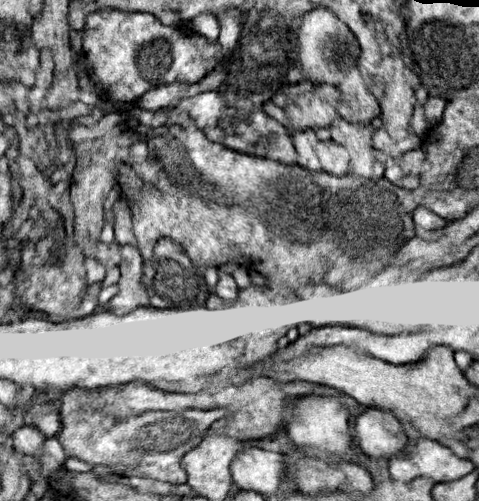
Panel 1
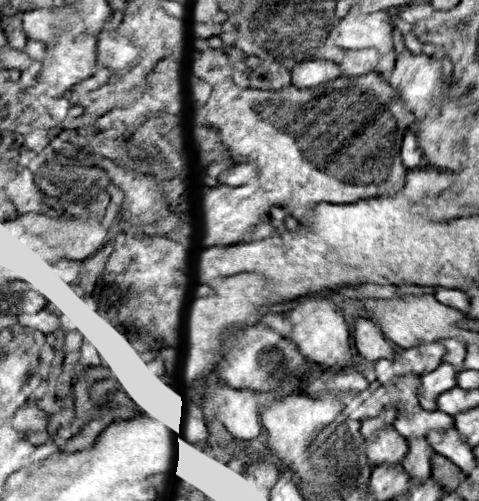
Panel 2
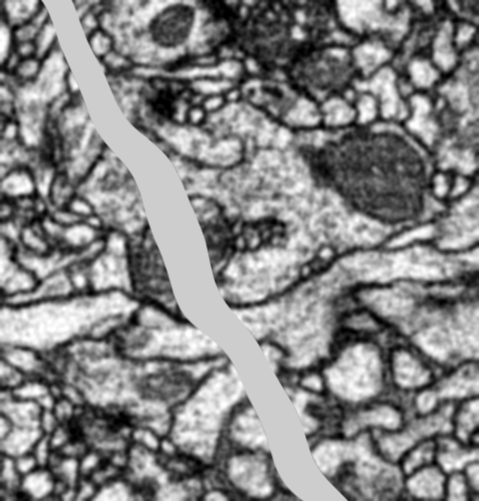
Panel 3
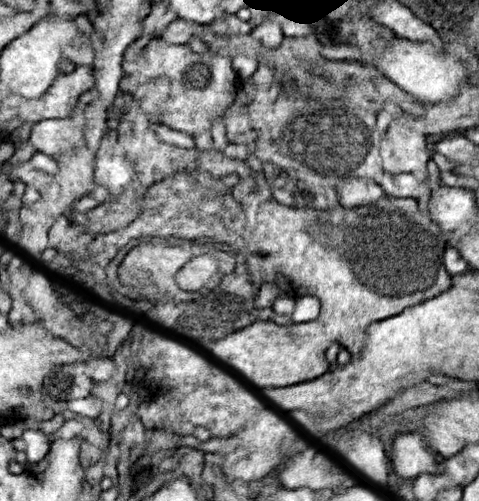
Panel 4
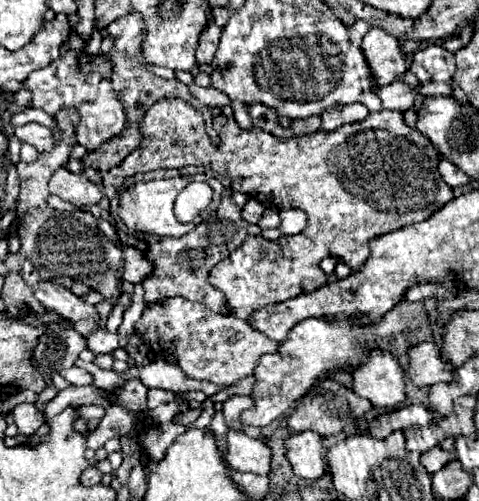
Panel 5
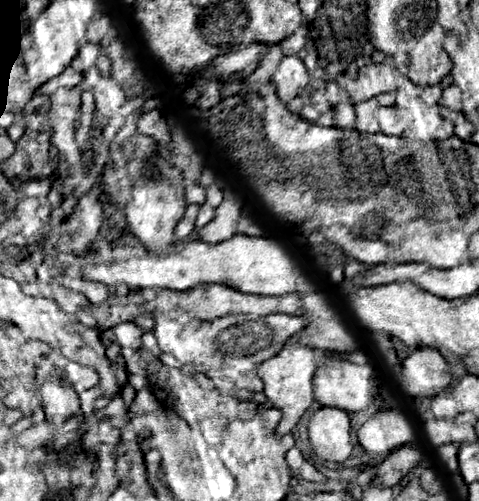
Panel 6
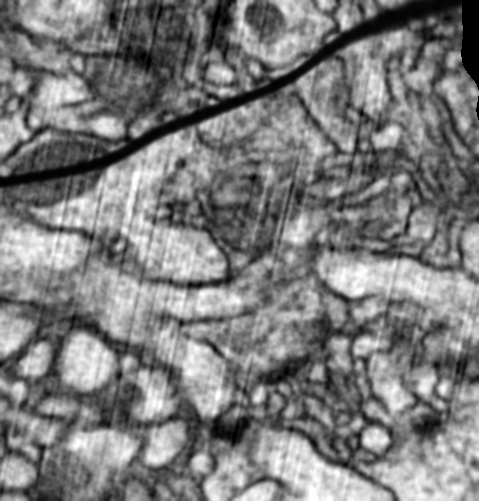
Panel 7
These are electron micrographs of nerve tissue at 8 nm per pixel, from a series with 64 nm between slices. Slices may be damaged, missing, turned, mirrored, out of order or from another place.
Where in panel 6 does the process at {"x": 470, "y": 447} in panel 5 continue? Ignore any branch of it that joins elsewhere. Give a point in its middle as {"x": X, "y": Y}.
{"x": 474, "y": 461}

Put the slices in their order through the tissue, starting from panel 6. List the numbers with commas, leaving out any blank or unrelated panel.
6, 1, 3, 7, 2, 4, 5

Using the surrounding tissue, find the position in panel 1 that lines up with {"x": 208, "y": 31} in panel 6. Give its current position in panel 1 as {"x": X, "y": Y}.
{"x": 142, "y": 67}

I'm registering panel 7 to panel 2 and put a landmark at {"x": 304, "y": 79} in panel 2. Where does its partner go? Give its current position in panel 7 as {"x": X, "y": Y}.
{"x": 112, "y": 133}

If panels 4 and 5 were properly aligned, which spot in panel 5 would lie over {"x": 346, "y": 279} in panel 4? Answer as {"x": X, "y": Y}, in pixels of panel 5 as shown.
{"x": 333, "y": 193}

